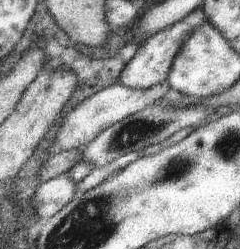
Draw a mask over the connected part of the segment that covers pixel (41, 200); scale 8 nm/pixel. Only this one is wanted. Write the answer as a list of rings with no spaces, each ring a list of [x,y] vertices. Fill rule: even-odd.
[[[66,173],[59,175],[43,184],[38,184],[36,194],[32,199],[32,207],[36,215],[40,217],[56,217],[71,201],[74,201],[78,193],[77,182],[73,182]]]

